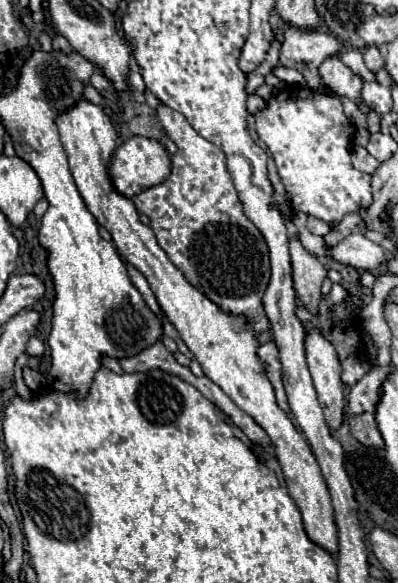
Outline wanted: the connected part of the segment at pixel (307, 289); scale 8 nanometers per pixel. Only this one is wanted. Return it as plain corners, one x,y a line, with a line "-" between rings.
298,239
290,241
290,261
292,261
292,277
294,277
294,291
302,305
316,315
318,305
322,301
320,285
326,279
326,267
310,255

